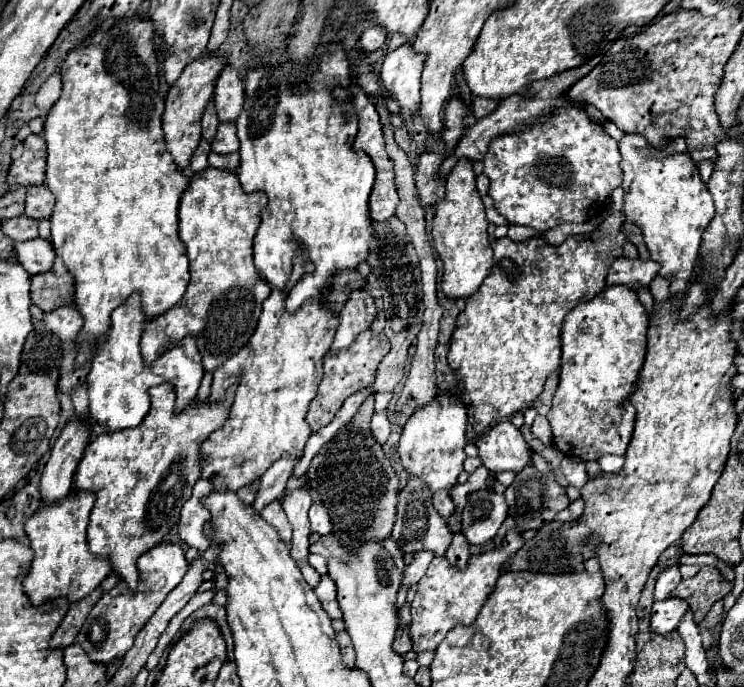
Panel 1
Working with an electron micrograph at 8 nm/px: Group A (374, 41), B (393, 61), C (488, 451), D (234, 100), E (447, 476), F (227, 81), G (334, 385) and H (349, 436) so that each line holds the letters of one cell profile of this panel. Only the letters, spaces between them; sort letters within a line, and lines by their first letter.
A
B
C
D F
E
G
H

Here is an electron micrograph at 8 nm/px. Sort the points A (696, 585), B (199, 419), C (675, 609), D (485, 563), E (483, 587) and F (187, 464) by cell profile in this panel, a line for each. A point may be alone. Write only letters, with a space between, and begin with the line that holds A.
A
B F
C
D E

